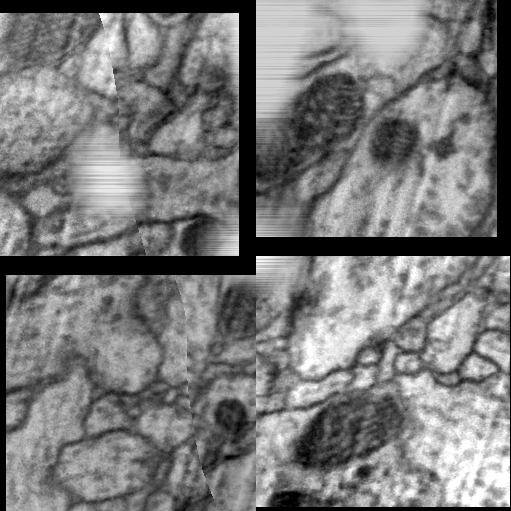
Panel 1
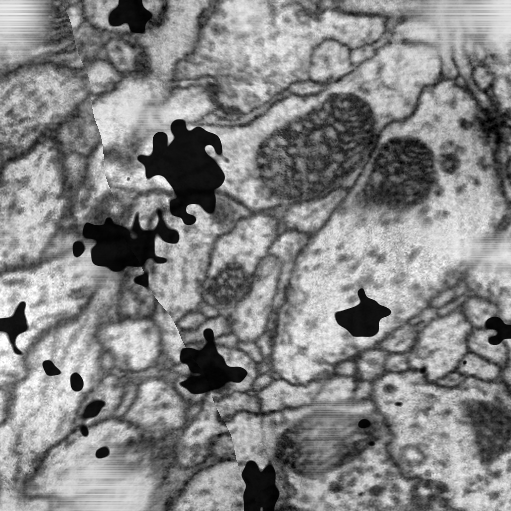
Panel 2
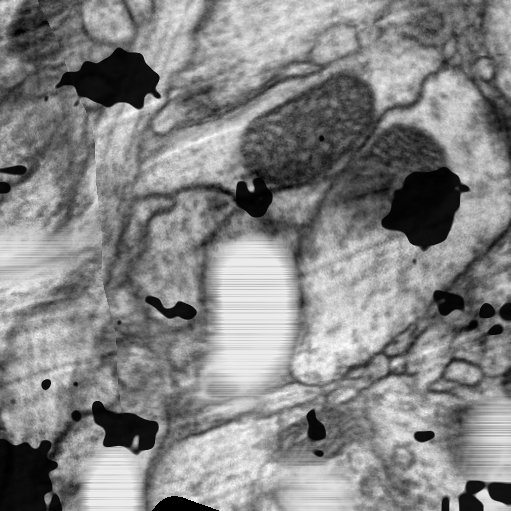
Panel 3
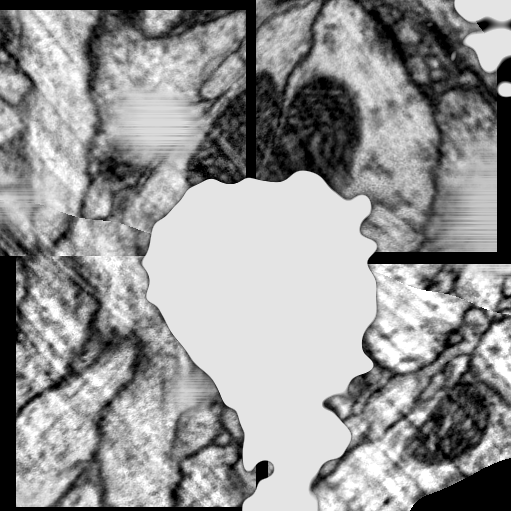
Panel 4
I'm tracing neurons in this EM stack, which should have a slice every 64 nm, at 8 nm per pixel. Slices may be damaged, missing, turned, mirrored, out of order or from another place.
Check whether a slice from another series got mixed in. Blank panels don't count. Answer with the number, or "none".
none

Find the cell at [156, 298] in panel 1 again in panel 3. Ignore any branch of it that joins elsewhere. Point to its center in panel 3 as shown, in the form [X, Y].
[140, 212]

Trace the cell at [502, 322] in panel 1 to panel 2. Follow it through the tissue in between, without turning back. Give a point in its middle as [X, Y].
[481, 314]

